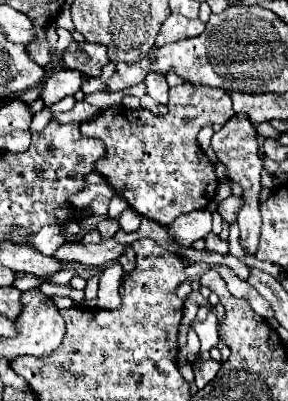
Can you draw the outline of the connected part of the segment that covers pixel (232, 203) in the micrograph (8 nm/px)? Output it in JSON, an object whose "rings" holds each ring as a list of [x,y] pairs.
{"rings":[[[231,195],[231,197],[227,197],[227,199],[223,199],[221,203],[219,203],[219,215],[221,215],[221,219],[227,223],[227,225],[233,225],[235,223],[235,219],[237,219],[237,211],[239,211],[239,207],[243,205],[243,197],[235,197],[235,195]]]}

